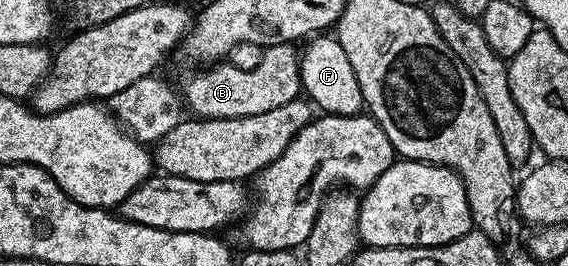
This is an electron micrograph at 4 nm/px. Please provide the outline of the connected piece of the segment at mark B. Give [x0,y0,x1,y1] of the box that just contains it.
[185,43,302,120]

